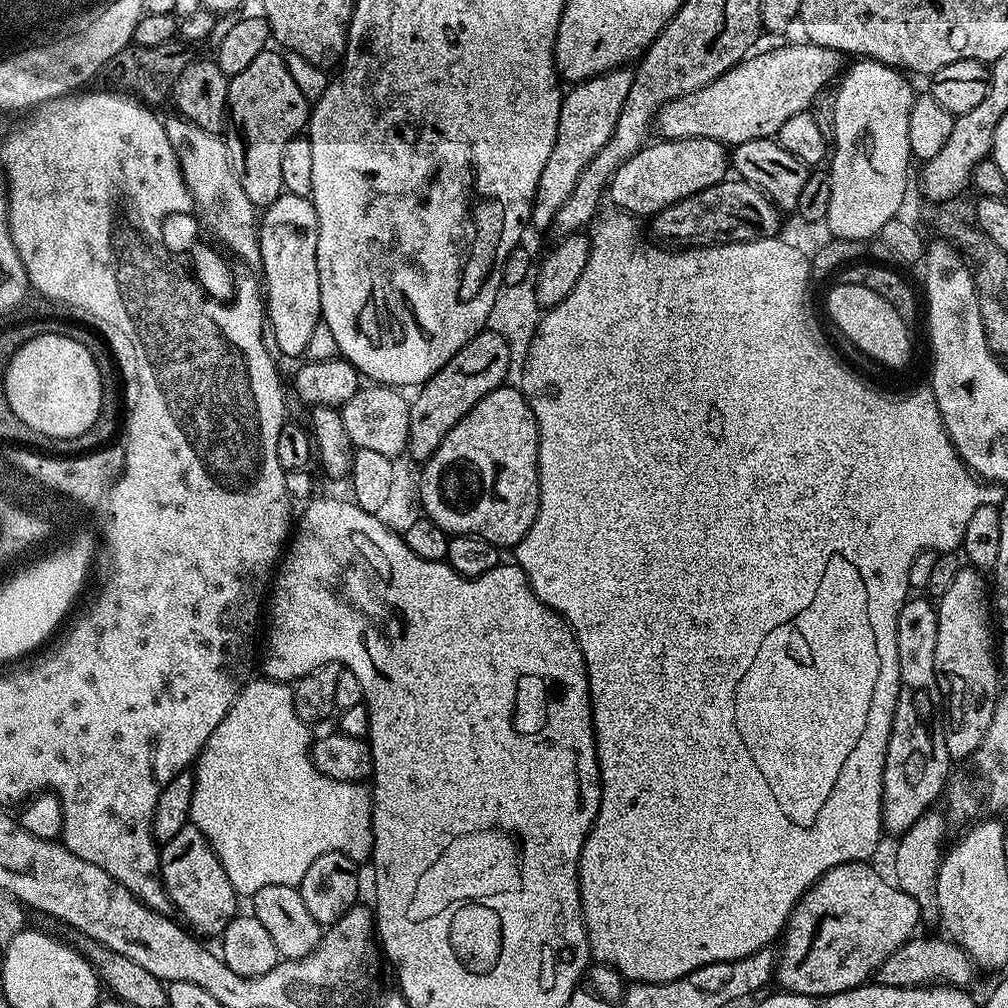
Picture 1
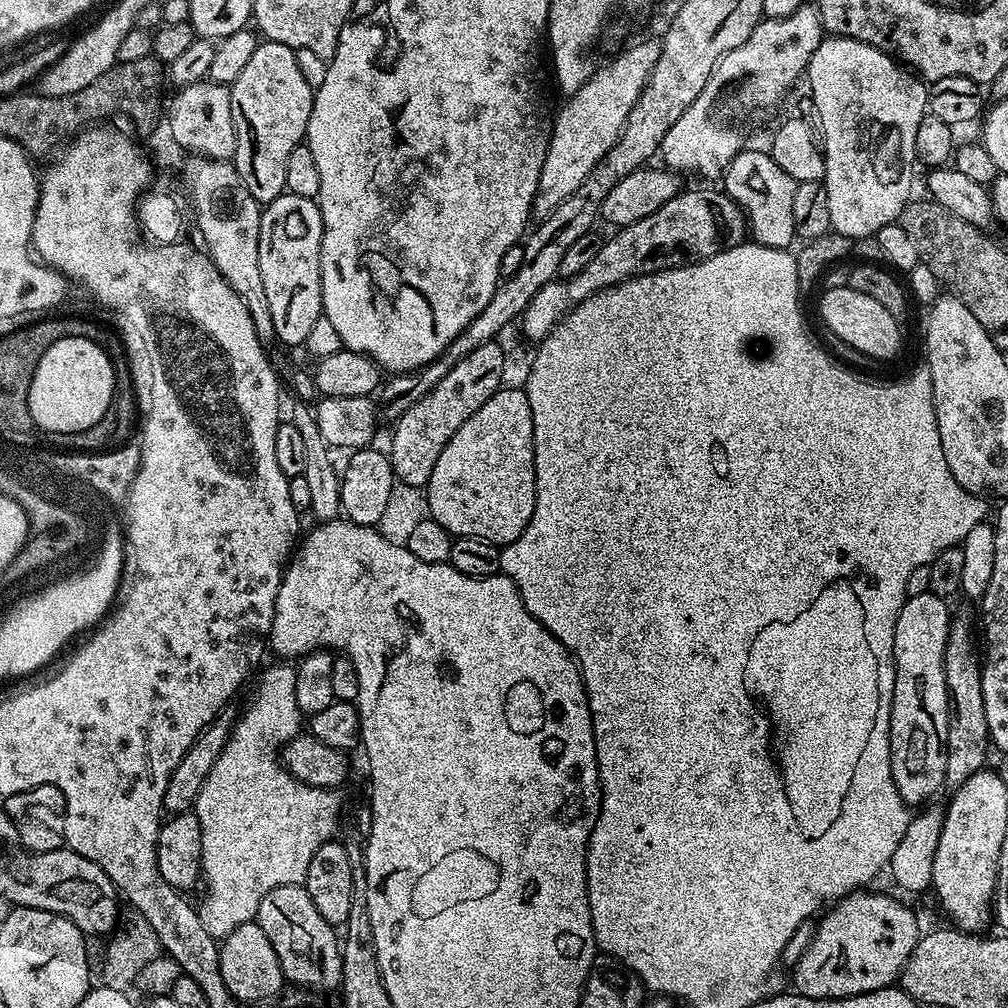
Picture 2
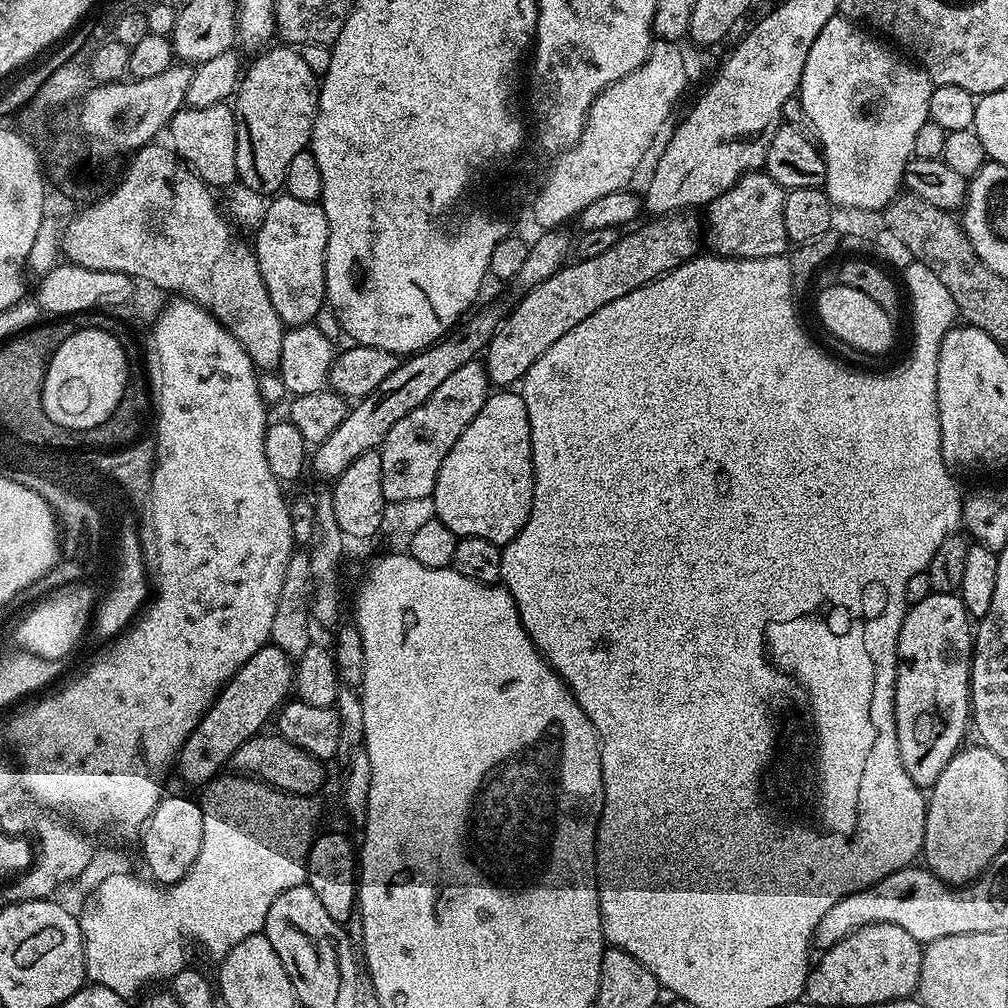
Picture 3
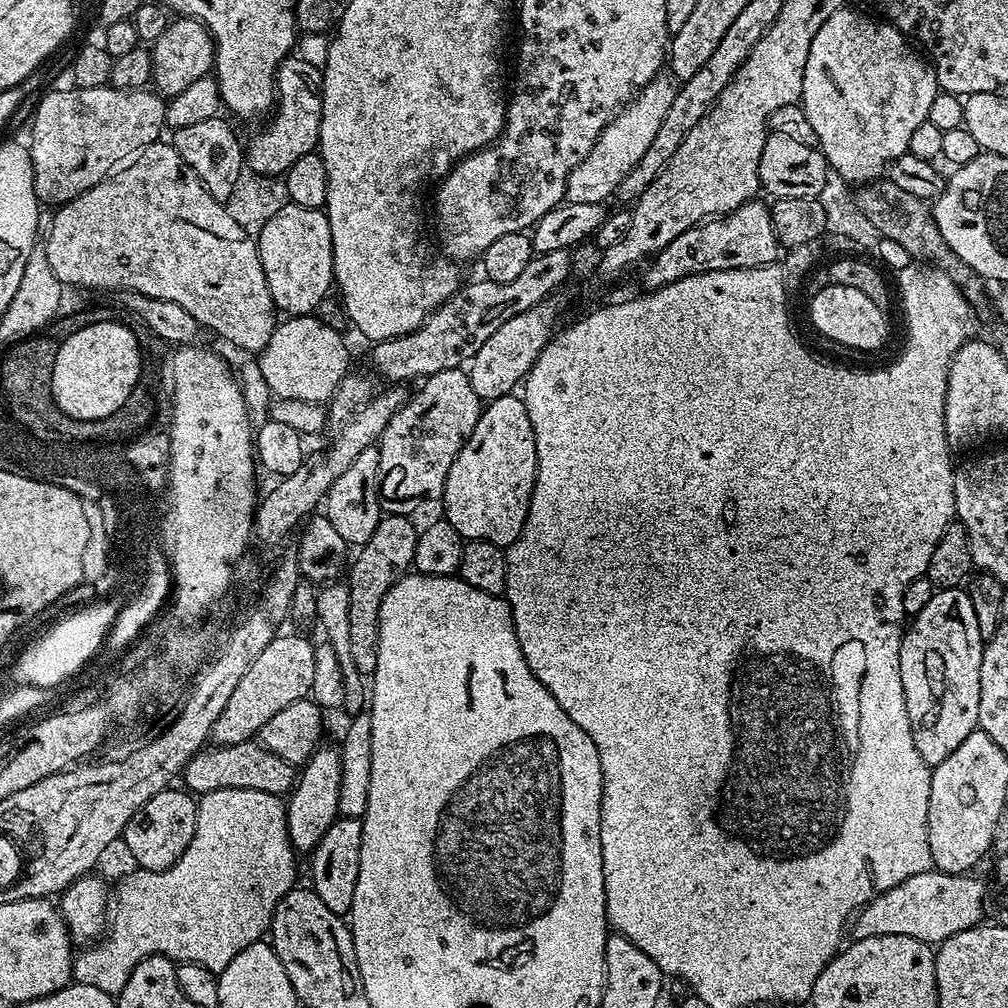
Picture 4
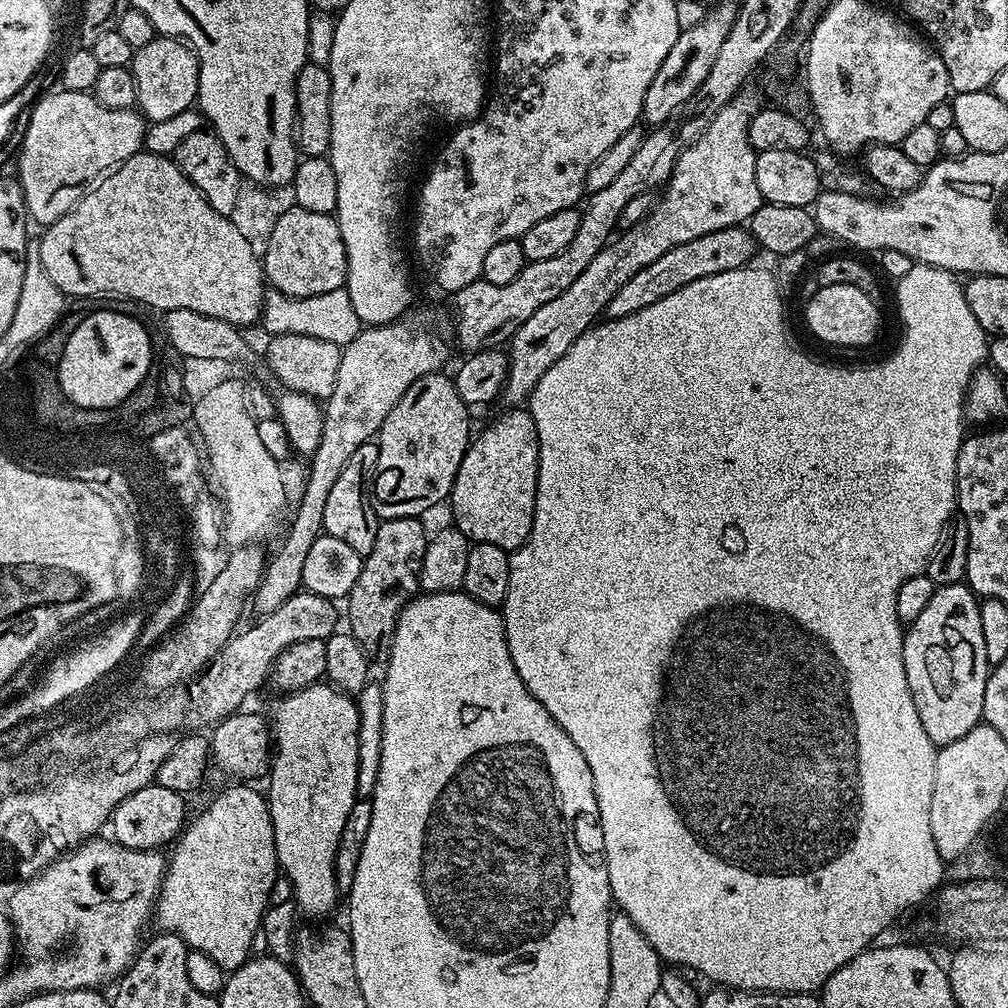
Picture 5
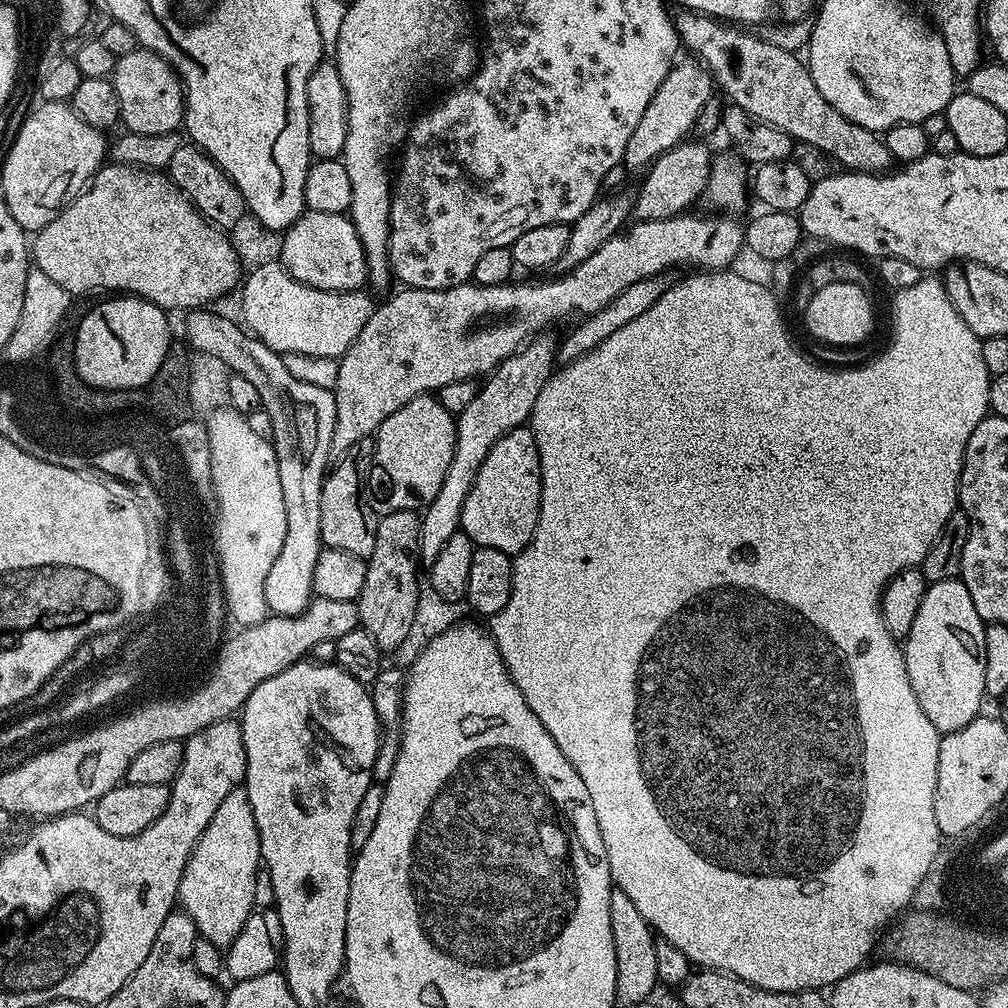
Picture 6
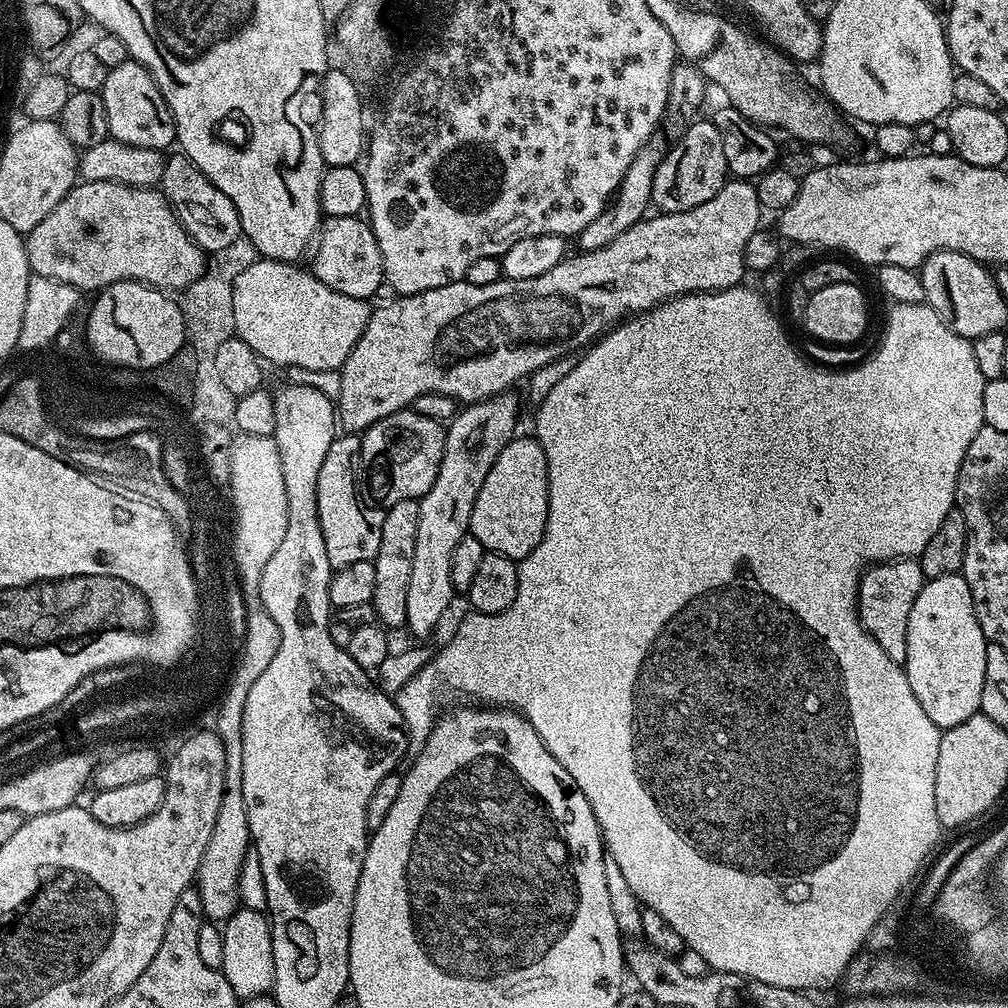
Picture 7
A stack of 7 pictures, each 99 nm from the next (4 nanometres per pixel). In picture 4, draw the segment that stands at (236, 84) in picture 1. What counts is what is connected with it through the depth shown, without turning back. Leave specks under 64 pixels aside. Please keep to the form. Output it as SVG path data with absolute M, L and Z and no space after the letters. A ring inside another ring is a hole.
M297 54L289 55L280 63L276 71L276 99L272 121L246 144L247 167L258 175L283 177L302 154L317 151L322 126L322 94L324 93L324 73L310 66Z

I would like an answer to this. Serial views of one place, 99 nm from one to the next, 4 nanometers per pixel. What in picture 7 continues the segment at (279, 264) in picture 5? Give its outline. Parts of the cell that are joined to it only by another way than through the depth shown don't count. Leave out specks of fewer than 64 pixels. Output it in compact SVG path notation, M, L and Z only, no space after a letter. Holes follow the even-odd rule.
M360 216L327 217L319 229L311 256L312 275L317 276L326 286L330 286L330 290L338 290L338 294L350 294L350 298L371 301L372 295L380 287L382 289L385 287L382 250L378 250L378 238L374 238L371 223ZM315 248L316 253L314 253Z

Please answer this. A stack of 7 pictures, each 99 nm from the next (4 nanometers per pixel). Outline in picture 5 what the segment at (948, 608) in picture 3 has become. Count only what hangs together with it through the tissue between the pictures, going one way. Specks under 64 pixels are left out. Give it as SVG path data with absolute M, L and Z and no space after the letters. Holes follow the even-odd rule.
M967 583L937 587L926 610L922 610L922 614L918 614L918 618L914 618L914 622L907 625L904 634L904 665L906 682L910 686L910 694L918 710L918 718L922 718L922 730L926 730L932 744L943 746L958 742L962 734L981 723L990 665L986 658L986 645L982 643L978 597Z

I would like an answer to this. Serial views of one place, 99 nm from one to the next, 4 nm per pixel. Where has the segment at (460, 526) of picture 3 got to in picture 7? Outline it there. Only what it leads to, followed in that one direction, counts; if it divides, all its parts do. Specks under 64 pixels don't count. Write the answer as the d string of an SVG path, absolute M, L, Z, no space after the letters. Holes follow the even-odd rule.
M517 435L498 454L470 514L469 533L482 542L485 552L497 552L517 562L526 558L546 530L548 517L548 459L531 435Z

